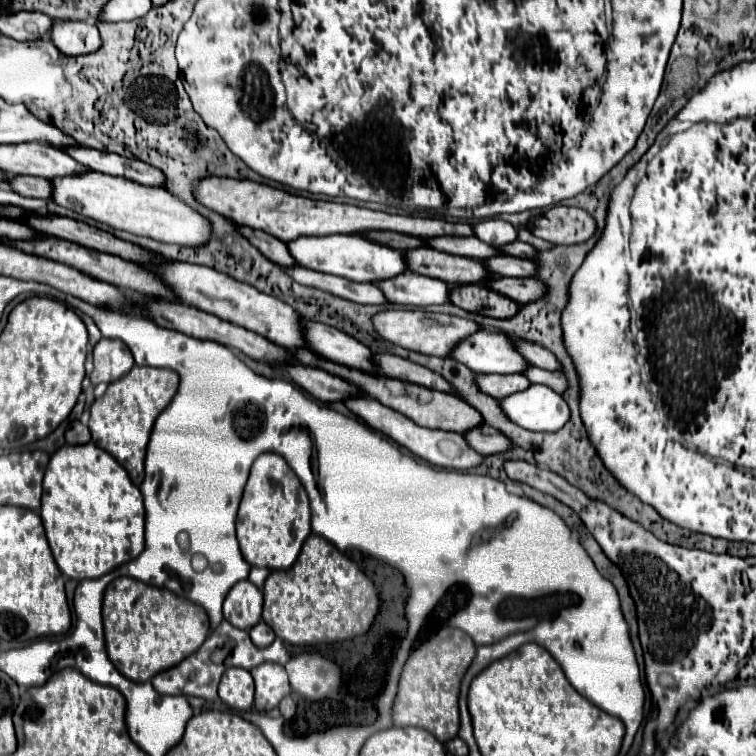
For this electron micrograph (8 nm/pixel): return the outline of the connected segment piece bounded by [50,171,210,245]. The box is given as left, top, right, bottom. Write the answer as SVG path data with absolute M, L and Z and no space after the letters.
M88 171L86 175L66 175L50 183L54 187L52 201L56 205L72 209L94 221L106 223L114 229L130 231L134 235L144 235L156 241L176 245L202 245L210 237L208 221L162 187L146 187L130 179L98 171Z

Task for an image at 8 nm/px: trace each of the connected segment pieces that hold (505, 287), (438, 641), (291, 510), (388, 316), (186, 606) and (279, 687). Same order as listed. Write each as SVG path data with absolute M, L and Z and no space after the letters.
M494 277L490 283L486 283L486 287L500 295L506 295L516 303L530 303L544 295L544 285L538 283L534 277L526 277L526 279Z
M444 627L420 647L416 647L404 663L402 677L398 683L398 695L392 707L392 725L394 727L420 727L430 731L440 743L456 737L458 733L458 693L460 681L466 673L470 661L474 659L476 645L460 629Z
M262 453L254 461L252 471L250 471L250 479L246 483L246 489L244 489L244 497L242 497L242 503L240 503L238 519L236 519L236 535L238 535L240 551L252 567L288 569L296 561L304 539L310 535L310 507L308 507L308 497L306 497L306 491L304 491L302 483L298 481L298 477L288 467L288 463L282 455Z
M386 309L380 311L376 315L372 315L372 325L378 331L378 335L382 335L382 339L398 345L398 347L406 347L410 351L418 351L418 353L426 353L426 355L436 355L436 357L448 357L452 347L468 337L470 333L478 331L478 323L470 321L470 319L462 319L462 317L452 317L452 315L444 315L444 313L430 313L430 311L408 311L408 309Z
M118 577L106 587L102 619L108 657L132 681L150 681L156 673L178 665L204 643L210 629L208 615L202 607L132 577Z
M262 663L254 667L250 673L256 683L254 705L260 713L268 713L290 693L290 683L286 679L286 669L282 665Z

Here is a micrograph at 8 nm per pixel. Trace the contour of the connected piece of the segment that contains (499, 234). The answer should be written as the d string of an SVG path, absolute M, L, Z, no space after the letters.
M500 219L478 221L472 225L472 231L478 239L482 239L484 243L490 243L492 247L500 247L516 239L516 229L508 221L500 221Z

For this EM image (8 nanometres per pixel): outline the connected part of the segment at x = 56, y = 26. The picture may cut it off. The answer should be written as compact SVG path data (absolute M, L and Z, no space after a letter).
M54 21L48 39L64 55L86 55L100 49L98 27L86 27L82 21Z

